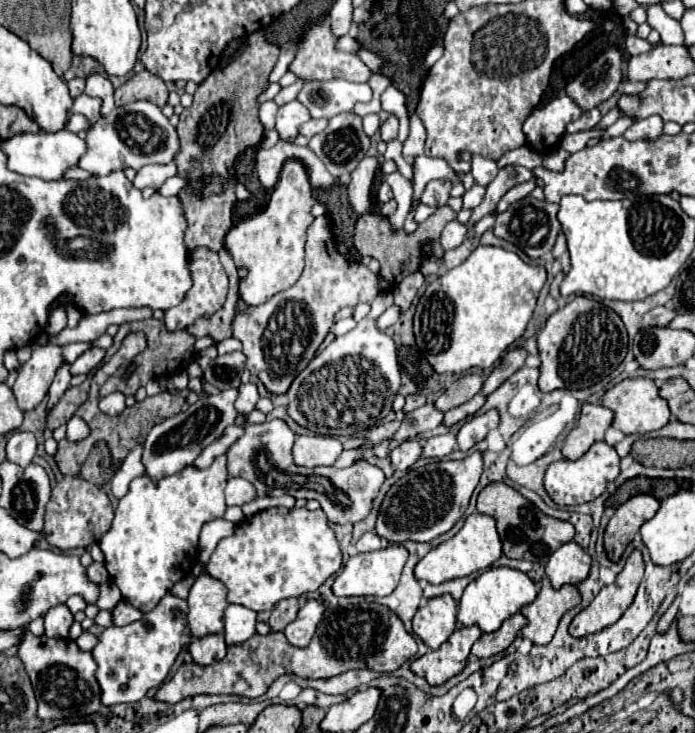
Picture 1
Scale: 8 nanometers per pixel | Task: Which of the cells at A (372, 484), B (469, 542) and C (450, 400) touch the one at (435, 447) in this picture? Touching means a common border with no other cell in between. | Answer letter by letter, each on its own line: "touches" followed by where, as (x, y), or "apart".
A: apart
B: apart
C: apart

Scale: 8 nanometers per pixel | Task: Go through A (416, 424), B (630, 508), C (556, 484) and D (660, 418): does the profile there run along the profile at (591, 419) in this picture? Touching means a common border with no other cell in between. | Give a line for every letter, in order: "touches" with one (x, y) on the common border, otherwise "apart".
A: apart
B: apart
C: touches (584, 453)
D: touches (610, 410)

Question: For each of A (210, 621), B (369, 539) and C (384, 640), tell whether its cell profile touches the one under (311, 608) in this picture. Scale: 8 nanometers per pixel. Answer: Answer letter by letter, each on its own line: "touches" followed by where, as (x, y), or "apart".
A: apart
B: apart
C: touches (311, 638)

